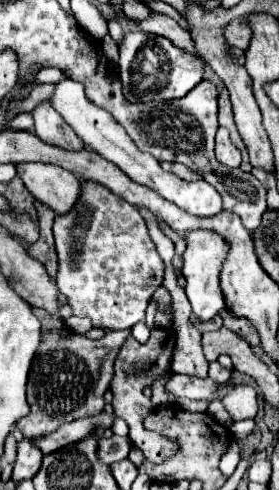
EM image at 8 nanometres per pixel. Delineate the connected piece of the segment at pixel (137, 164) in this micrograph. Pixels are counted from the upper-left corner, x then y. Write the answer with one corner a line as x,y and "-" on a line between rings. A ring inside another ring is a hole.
62,78
60,82
54,84
54,92
48,98
48,102
54,106
54,110
58,110
58,114
62,114
66,124
84,140
86,146
90,146
102,158
114,162
134,182
152,188
162,198
174,202
176,206
180,206
182,210
186,210
186,212
190,212
194,216
214,216
214,214
218,214
222,210
222,200
220,200
220,194
216,192
214,186
210,186
206,180
186,182
186,180
178,178
176,174
170,174
170,172
162,170
162,166
158,164
158,160
152,154
140,152
134,146
134,142
126,134
126,130
122,130
122,126
118,126
118,122
114,122
114,116
110,112
102,110
100,106
94,106
84,96
84,86
80,82
70,80
70,78

